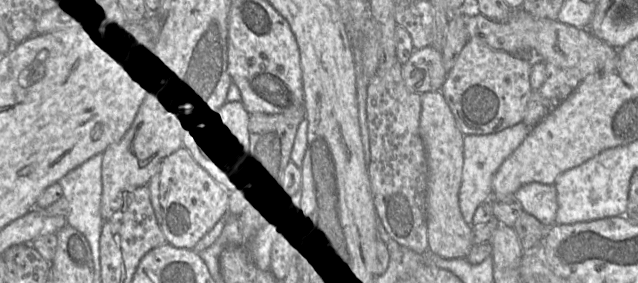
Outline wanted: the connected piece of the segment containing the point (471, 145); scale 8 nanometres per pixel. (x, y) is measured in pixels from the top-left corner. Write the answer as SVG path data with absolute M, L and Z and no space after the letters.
M519 122L502 131L483 135L464 135L464 164L462 183L459 191L459 206L466 223L472 225L478 206L488 201L493 194L492 179L504 160L522 143L529 127Z

